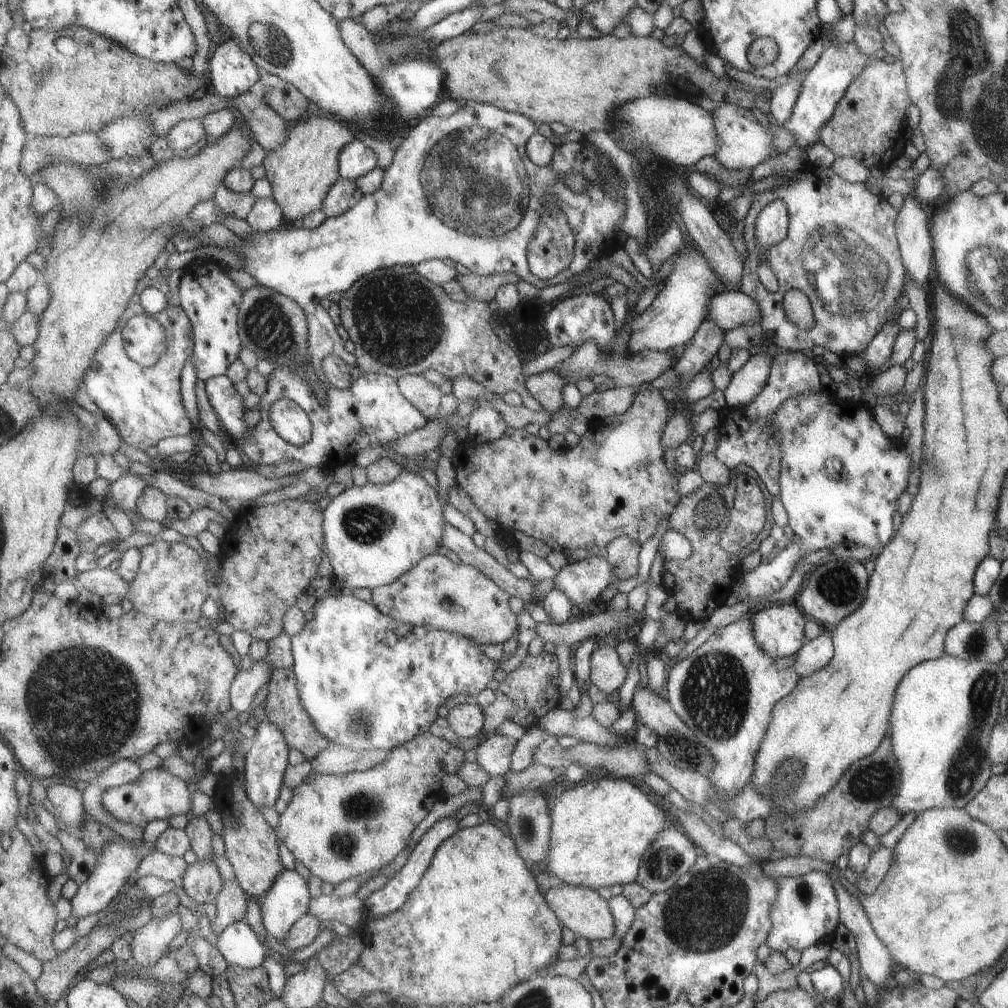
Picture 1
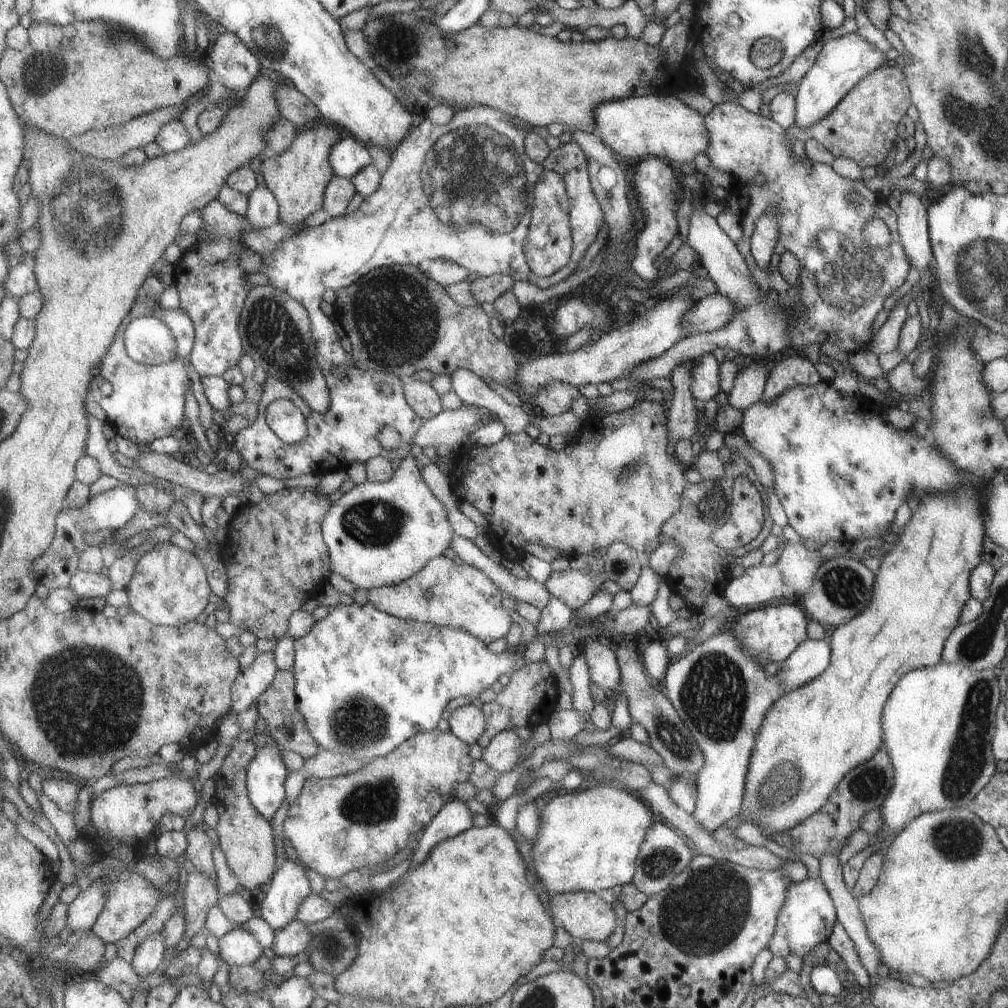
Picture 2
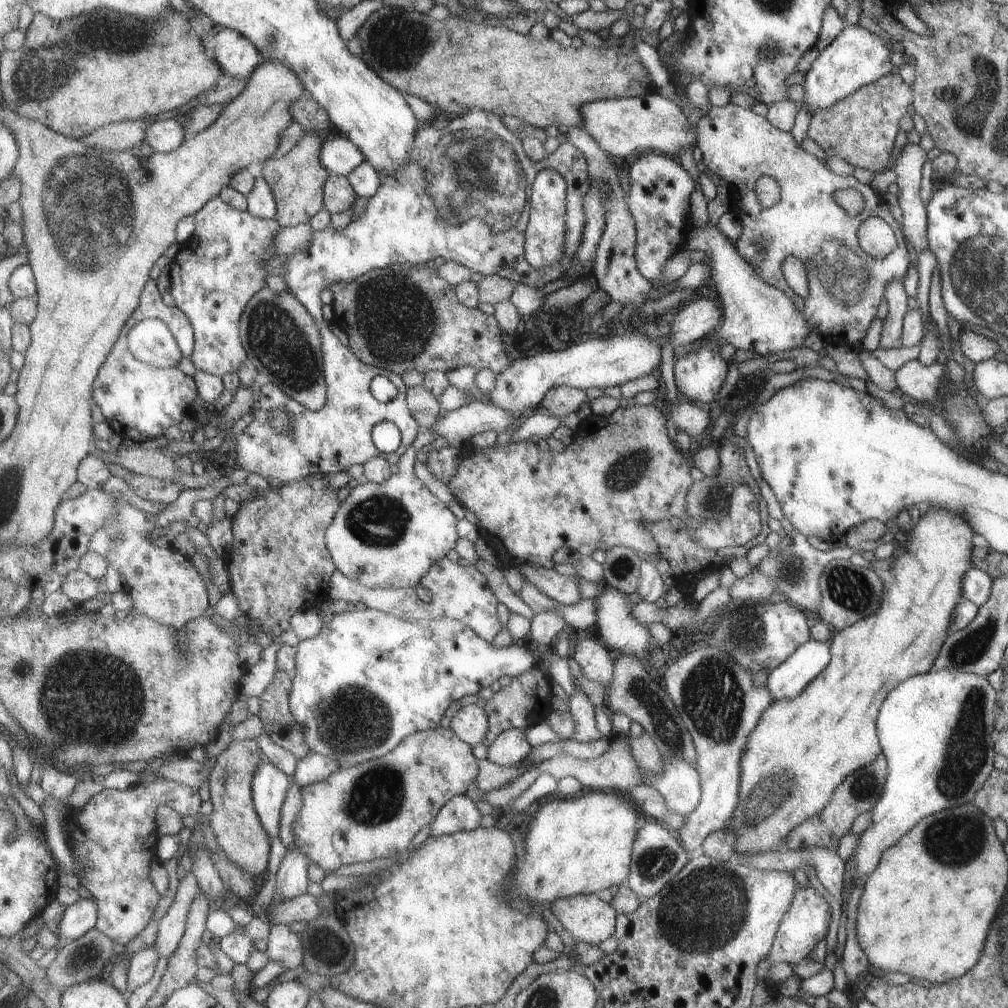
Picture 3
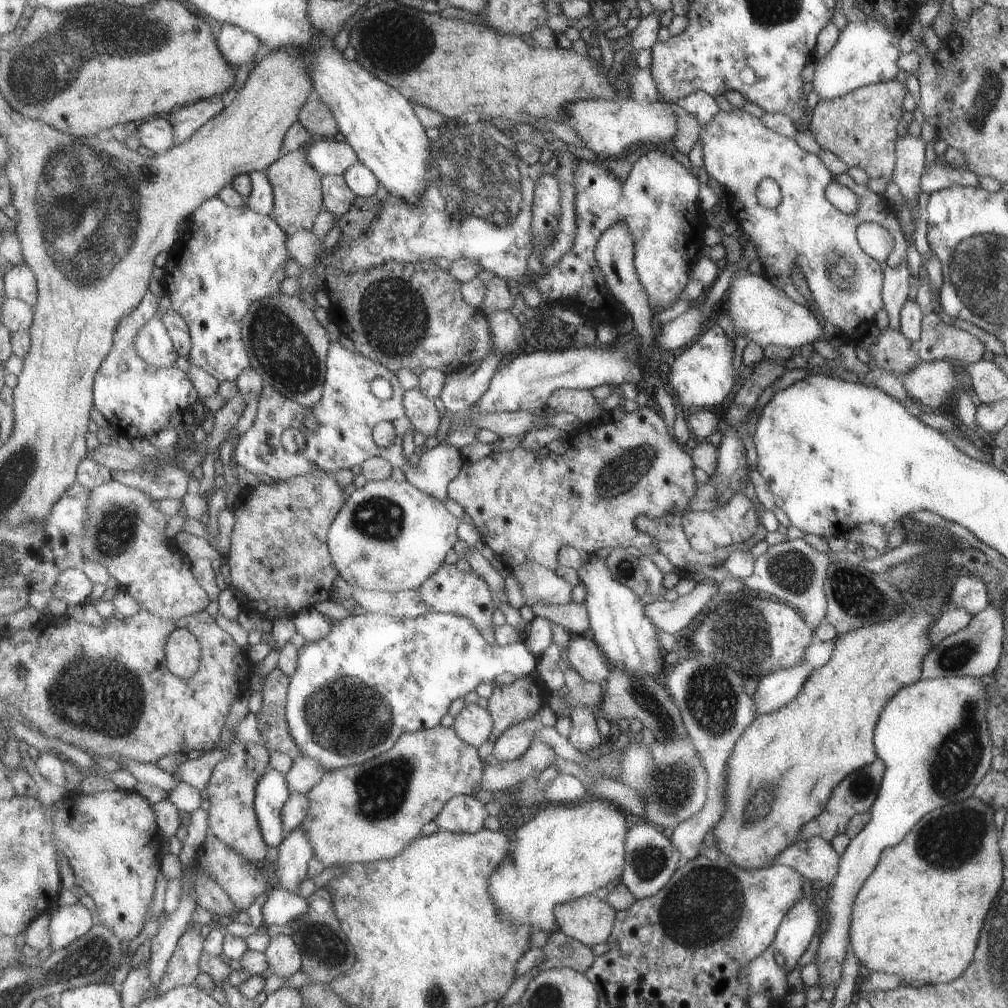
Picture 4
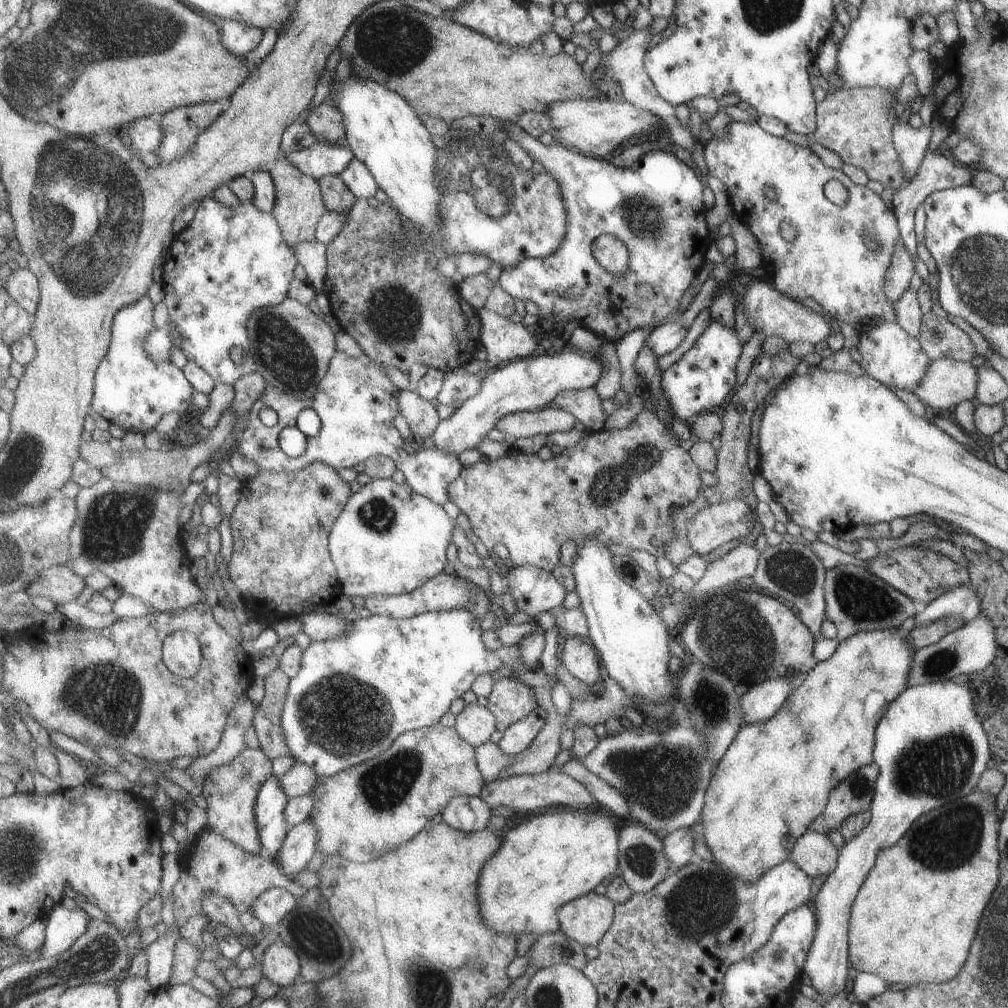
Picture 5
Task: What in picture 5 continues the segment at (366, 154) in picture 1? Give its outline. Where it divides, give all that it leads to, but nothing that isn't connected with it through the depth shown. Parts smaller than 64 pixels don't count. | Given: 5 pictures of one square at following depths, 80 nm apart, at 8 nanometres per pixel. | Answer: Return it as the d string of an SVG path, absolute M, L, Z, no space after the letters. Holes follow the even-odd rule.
M319 140L306 149L287 155L297 170L318 180L327 175L340 175L353 157L355 154L350 146L339 146L327 140Z

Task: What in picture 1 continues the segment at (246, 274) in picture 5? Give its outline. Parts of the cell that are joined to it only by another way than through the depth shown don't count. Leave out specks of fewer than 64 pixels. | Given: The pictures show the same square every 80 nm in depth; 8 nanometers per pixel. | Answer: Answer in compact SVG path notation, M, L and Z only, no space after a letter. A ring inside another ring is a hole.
M198 257L181 269L179 299L194 326L193 358L199 379L205 382L211 377L224 375L240 358L244 348L240 335L240 306L245 291L229 276L228 269L224 263L205 257Z

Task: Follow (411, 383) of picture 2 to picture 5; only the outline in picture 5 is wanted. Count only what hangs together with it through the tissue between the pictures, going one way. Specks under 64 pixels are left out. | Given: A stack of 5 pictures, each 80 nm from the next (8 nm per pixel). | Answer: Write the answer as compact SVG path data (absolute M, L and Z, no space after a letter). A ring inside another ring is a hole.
M415 391L400 393L400 412L409 421L414 436L429 438L442 421L437 412L436 402L421 398Z

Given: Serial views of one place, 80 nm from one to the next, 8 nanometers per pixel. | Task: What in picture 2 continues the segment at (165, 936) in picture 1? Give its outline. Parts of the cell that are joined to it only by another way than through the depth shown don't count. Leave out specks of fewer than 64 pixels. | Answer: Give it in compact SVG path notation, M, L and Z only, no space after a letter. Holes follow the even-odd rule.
M164 930L159 931L153 936L147 937L137 947L132 965L140 977L144 978L158 970L163 956L165 956L165 950L167 950L165 939Z

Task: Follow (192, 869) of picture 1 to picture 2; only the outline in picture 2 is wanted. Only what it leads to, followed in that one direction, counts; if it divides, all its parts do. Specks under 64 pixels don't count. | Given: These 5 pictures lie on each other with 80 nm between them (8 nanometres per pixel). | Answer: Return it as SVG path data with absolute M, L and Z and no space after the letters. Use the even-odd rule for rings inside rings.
M195 870L187 876L184 897L186 913L185 940L188 944L193 936L204 934L209 911L219 904L220 898L217 883L202 872Z

